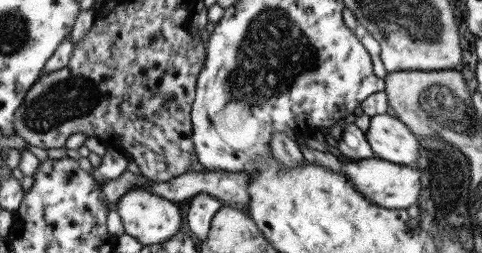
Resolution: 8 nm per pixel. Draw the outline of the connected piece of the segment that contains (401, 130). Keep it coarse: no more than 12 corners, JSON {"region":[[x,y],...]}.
{"region":[[396,116],[369,117],[364,137],[378,159],[418,159],[418,140]]}

